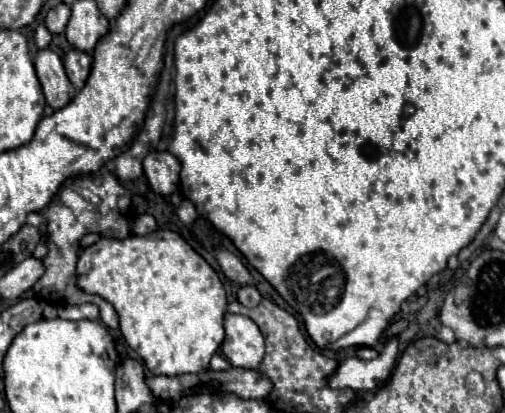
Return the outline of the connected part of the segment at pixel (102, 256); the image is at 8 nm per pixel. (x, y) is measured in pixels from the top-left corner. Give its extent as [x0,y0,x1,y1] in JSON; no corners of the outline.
[76,228,226,376]

